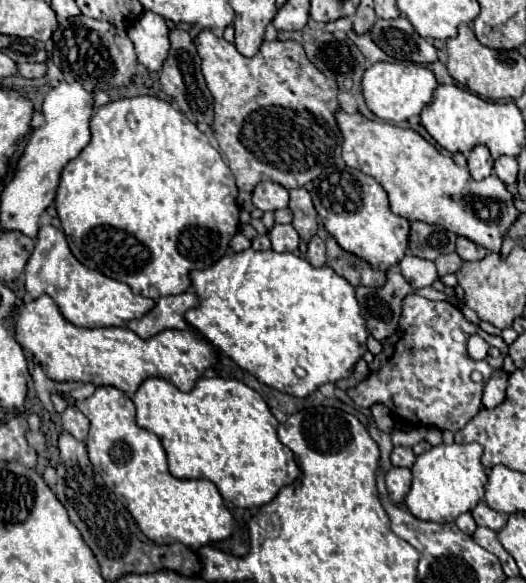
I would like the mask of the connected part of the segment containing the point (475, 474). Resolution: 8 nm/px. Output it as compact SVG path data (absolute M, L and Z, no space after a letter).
M440 444L420 454L412 466L412 488L406 496L406 506L418 520L426 522L454 522L460 514L470 512L484 496L486 472L480 462L480 444Z

